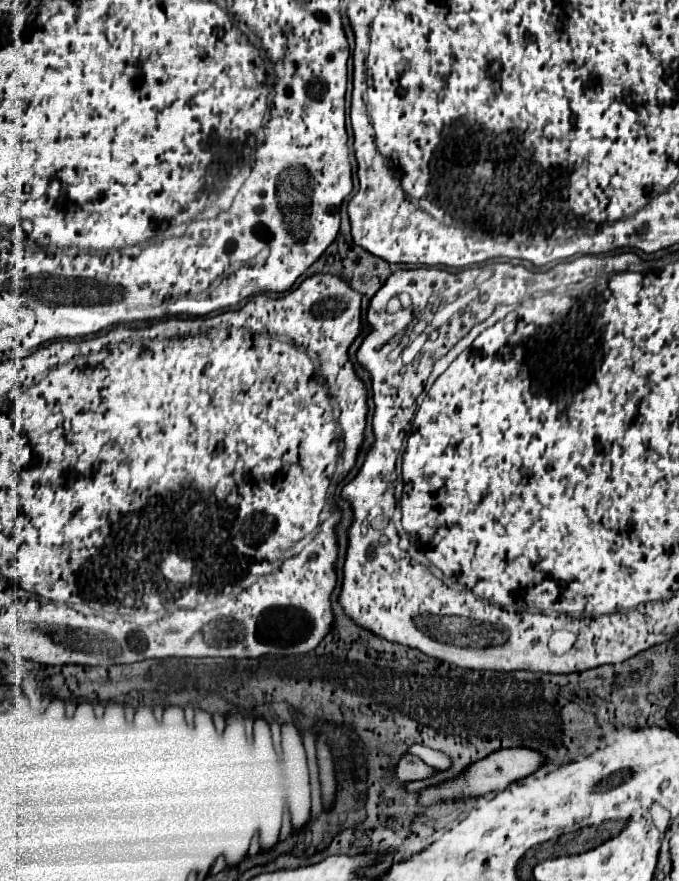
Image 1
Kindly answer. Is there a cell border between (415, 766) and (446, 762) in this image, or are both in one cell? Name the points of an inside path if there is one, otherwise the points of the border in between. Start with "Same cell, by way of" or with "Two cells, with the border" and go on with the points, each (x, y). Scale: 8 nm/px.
Two cells, with the border (409, 754), (416, 755), (416, 757), (420, 757), (420, 759), (423, 759), (428, 765), (430, 765), (430, 767), (434, 767), (434, 769), (437, 770)

